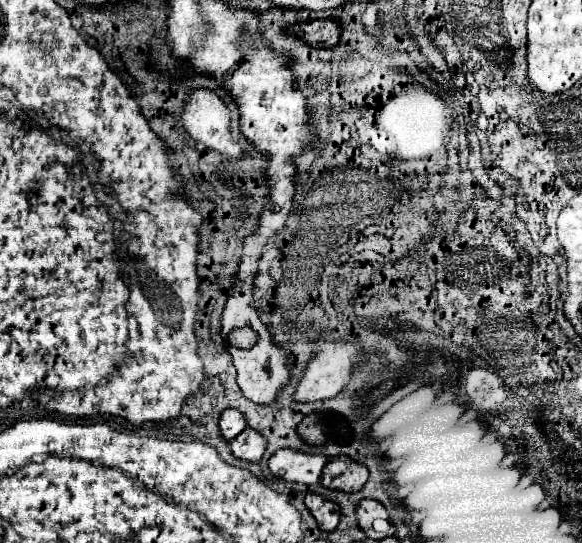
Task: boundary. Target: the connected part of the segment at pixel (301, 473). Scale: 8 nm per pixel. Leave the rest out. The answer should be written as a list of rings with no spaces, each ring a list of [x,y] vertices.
[[[275,451],[269,459],[269,471],[273,477],[281,477],[283,481],[313,485],[319,483],[319,475],[327,465],[325,455],[305,455],[297,451]]]

